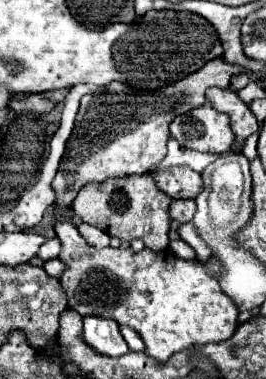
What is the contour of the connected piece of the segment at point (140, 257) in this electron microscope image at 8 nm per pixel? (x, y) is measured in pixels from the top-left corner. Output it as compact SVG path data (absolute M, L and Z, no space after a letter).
M59 219L55 223L55 233L61 239L61 255L59 259L67 265L67 271L61 275L61 285L69 299L69 309L77 311L79 315L99 315L111 317L119 325L133 327L145 341L145 353L157 361L167 361L173 353L185 351L191 347L201 347L205 343L221 343L229 339L237 329L239 309L237 305L223 293L219 281L207 275L201 261L185 261L171 255L171 249L165 251L151 251L143 249L133 253L131 249L93 249L85 243L79 235L77 227L67 221Z

